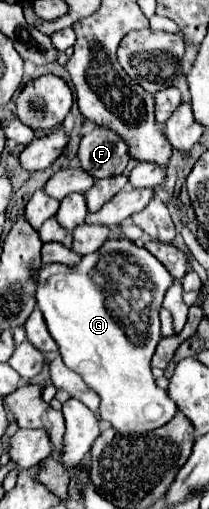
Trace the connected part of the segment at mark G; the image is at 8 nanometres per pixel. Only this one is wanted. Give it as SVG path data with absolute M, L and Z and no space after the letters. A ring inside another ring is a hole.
M108 239L106 245L92 255L84 255L76 267L44 265L38 269L36 301L44 313L48 331L56 339L64 363L80 373L84 383L100 395L100 419L108 421L118 433L146 433L158 429L178 411L168 393L156 385L150 369L150 359L160 341L158 311L172 281L174 277L148 249L138 247L128 239Z

